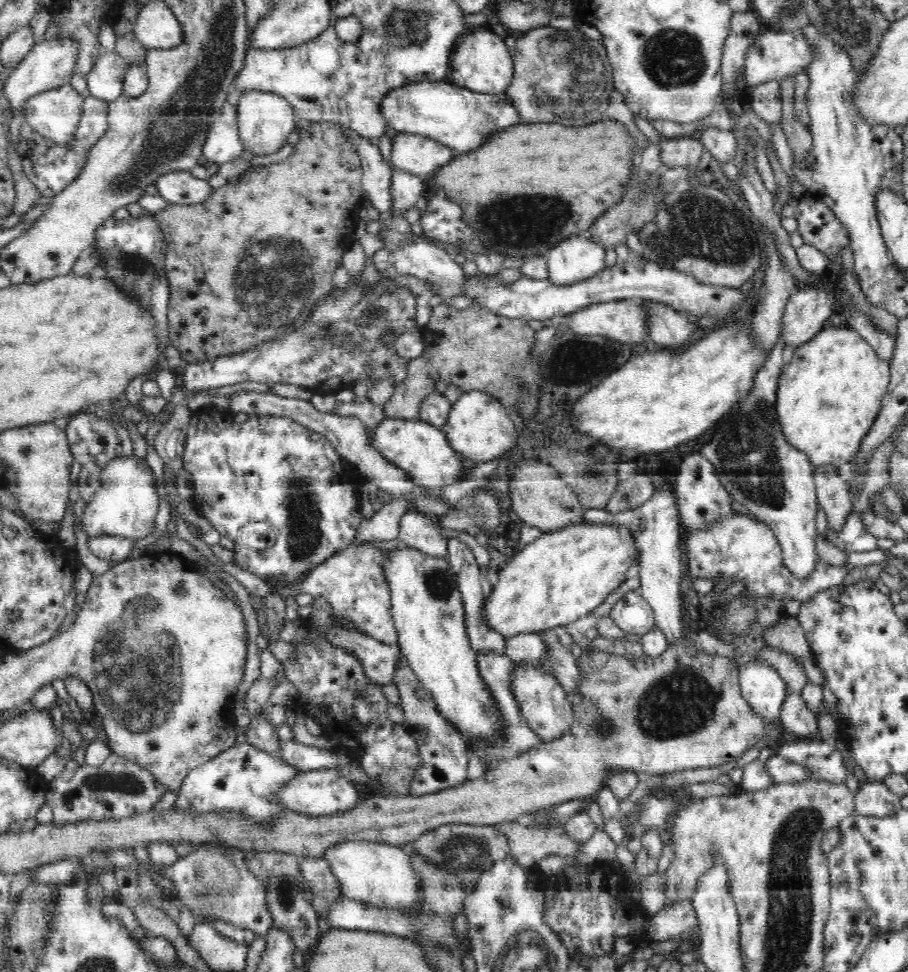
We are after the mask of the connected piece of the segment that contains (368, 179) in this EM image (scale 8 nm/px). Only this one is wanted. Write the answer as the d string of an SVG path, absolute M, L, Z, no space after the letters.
M342 128L344 135L352 141L356 152L360 157L363 168L363 189L366 196L371 200L374 208L377 208L380 215L386 215L392 206L392 164L382 157L378 145L372 145L370 139L360 136L356 131Z

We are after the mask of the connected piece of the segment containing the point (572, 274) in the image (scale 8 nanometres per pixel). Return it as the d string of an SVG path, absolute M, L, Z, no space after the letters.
M585 233L565 238L549 250L546 258L547 278L559 285L589 279L607 268L606 250Z

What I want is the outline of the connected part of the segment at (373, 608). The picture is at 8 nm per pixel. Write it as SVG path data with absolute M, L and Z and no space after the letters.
M371 542L351 545L349 548L333 554L326 562L319 564L295 587L290 587L290 584L286 584L285 587L270 586L255 574L242 570L232 561L230 563L222 562L219 565L246 588L252 599L262 599L269 594L277 594L284 600L290 596L295 598L299 594L322 597L326 599L332 608L334 617L338 617L340 624L353 624L353 628L359 632L368 634L386 644L396 645L398 633L391 614L390 587L388 587L386 575L382 571L382 562L386 556L388 556L388 551L374 548L371 546Z

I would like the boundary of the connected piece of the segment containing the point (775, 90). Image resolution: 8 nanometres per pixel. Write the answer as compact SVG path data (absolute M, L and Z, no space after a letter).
M778 80L755 85L746 94L746 101L754 110L754 114L764 122L772 125L782 121L783 104L781 84Z

